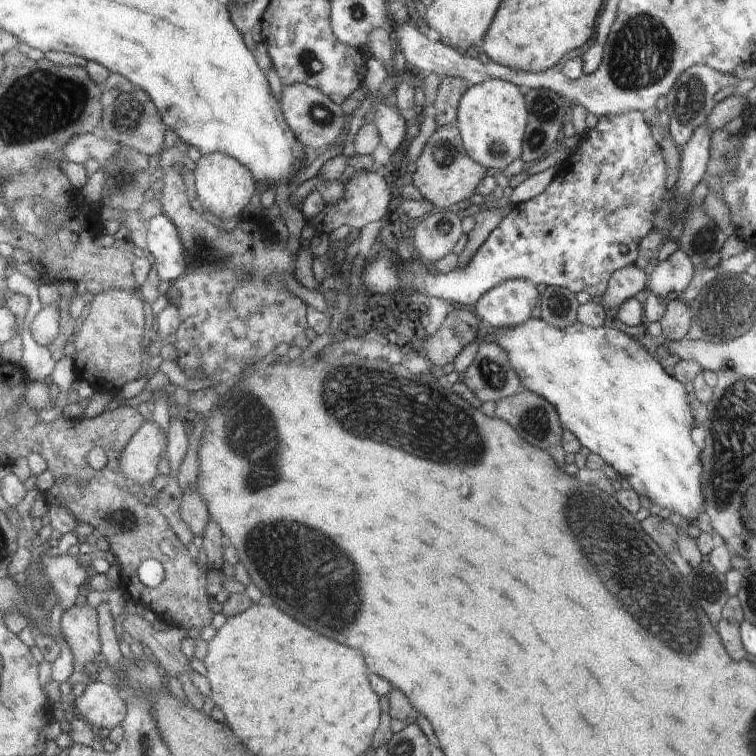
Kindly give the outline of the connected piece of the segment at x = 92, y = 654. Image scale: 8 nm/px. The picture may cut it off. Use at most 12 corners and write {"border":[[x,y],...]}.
{"border":[[74,605],[63,631],[76,669],[102,656],[99,609]]}

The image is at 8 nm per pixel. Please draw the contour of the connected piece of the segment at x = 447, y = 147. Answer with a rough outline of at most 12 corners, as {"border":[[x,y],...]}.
{"border":[[456,122],[437,128],[410,184],[442,211],[488,174]]}

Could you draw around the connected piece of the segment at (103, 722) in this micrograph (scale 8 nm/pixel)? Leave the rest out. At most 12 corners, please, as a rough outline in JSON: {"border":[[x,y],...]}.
{"border":[[96,681],[71,699],[77,715],[99,730],[128,716],[122,690]]}

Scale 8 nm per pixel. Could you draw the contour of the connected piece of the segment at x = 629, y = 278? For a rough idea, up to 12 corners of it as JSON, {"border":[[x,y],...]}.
{"border":[[631,264],[611,276],[600,304],[615,313],[647,293],[646,272]]}

